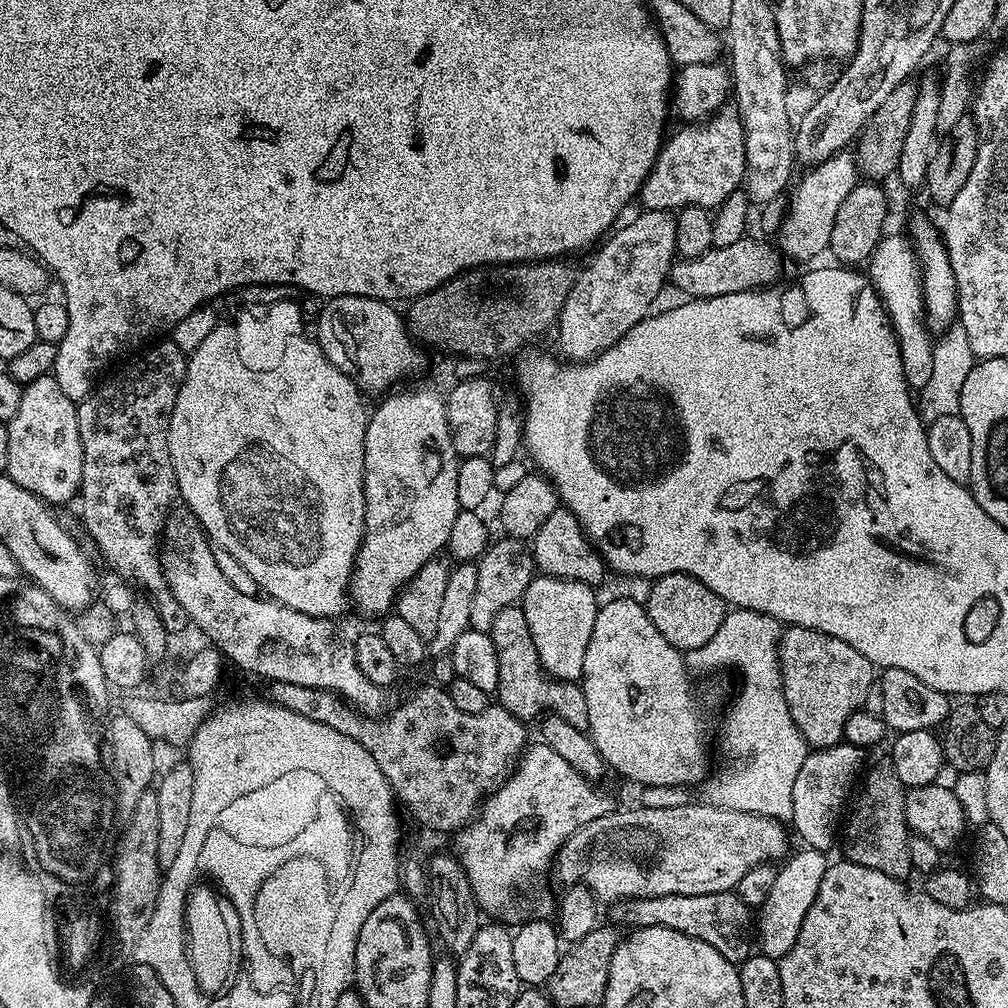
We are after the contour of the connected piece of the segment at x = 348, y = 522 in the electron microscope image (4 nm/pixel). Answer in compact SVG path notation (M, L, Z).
M295 299L279 300L277 304L267 305L261 312L264 313L256 321L217 323L216 328L206 337L206 342L202 342L202 346L198 346L198 350L194 350L187 357L188 369L178 390L178 398L174 402L174 414L170 418L168 431L168 445L176 475L178 496L198 518L200 527L204 529L209 541L217 549L225 548L244 567L245 574L261 588L259 591L265 597L302 614L337 618L336 616L342 615L350 608L352 568L356 564L356 555L364 537L364 443L370 412L369 409L364 409L365 397L357 384L349 376L342 374L342 370L338 370L338 366L334 366L330 358L326 358L326 354L313 337L311 340L304 333L305 321Z

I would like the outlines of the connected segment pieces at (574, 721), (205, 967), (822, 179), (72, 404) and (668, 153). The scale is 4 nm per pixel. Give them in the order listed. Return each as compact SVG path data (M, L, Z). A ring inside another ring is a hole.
M513 606L506 610L498 610L490 635L494 642L494 650L498 654L498 678L494 696L495 699L500 699L497 700L499 707L510 710L510 714L525 722L551 714L570 722L570 726L577 730L588 732L590 710L586 707L586 694L583 690L560 692L561 685L544 671L523 607Z
M197 883L188 893L184 926L188 933L188 960L192 964L194 978L198 978L198 986L205 997L216 998L237 983L236 975L242 972L244 943L238 910L234 910L219 887L209 884Z
M845 150L831 156L826 162L811 165L800 181L795 181L791 189L792 197L787 197L786 211L779 221L780 244L778 248L785 257L792 260L812 260L825 255L830 242L830 230L834 230L834 218L838 218L838 206L846 199L846 194L854 190L858 182L856 157ZM788 255L788 256L787 256Z
M49 374L23 385L18 414L7 421L10 434L10 462L7 475L22 490L30 490L49 506L77 499L82 482L82 438L78 434L77 401L62 394L56 377Z
M721 110L703 122L684 126L681 132L676 132L673 136L671 133L670 138L665 139L650 174L640 188L638 200L639 203L644 203L643 207L649 212L667 212L690 206L715 210L720 207L723 200L730 198L730 194L734 194L743 185L745 170L744 127L735 111Z

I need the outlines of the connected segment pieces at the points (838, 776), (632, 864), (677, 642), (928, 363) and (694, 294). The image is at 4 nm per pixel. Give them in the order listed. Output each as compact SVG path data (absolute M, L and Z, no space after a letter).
M841 742L829 748L809 751L806 762L802 762L802 770L798 770L798 778L794 778L794 806L790 824L794 832L796 827L797 834L805 840L803 843L807 847L827 853L835 840L837 843L846 805L862 772L860 756L861 749Z
M681 802L667 810L633 806L629 812L613 810L589 820L560 847L560 855L554 861L554 873L564 886L583 884L597 901L620 902L655 896L731 892L738 882L742 882L746 870L759 864L783 861L789 855L789 829L781 821L742 810L716 808L707 802L695 803Z
M681 572L666 574L655 581L656 584L648 592L646 607L650 622L670 642L670 646L680 649L686 654L698 646L706 646L710 638L714 638L718 626L722 626L726 615L726 605L714 590L710 590L698 578L687 576Z
M885 235L880 245L872 252L866 275L876 287L876 293L880 295L880 302L888 315L888 322L896 333L908 387L912 390L922 389L933 367L934 340L928 331L928 325L924 323L924 295L920 290L920 264L911 243L905 237L903 240L900 236Z
M745 238L730 246L713 247L693 260L677 259L670 273L670 284L688 298L701 300L739 292L754 292L775 285L780 276L782 256L775 247Z

